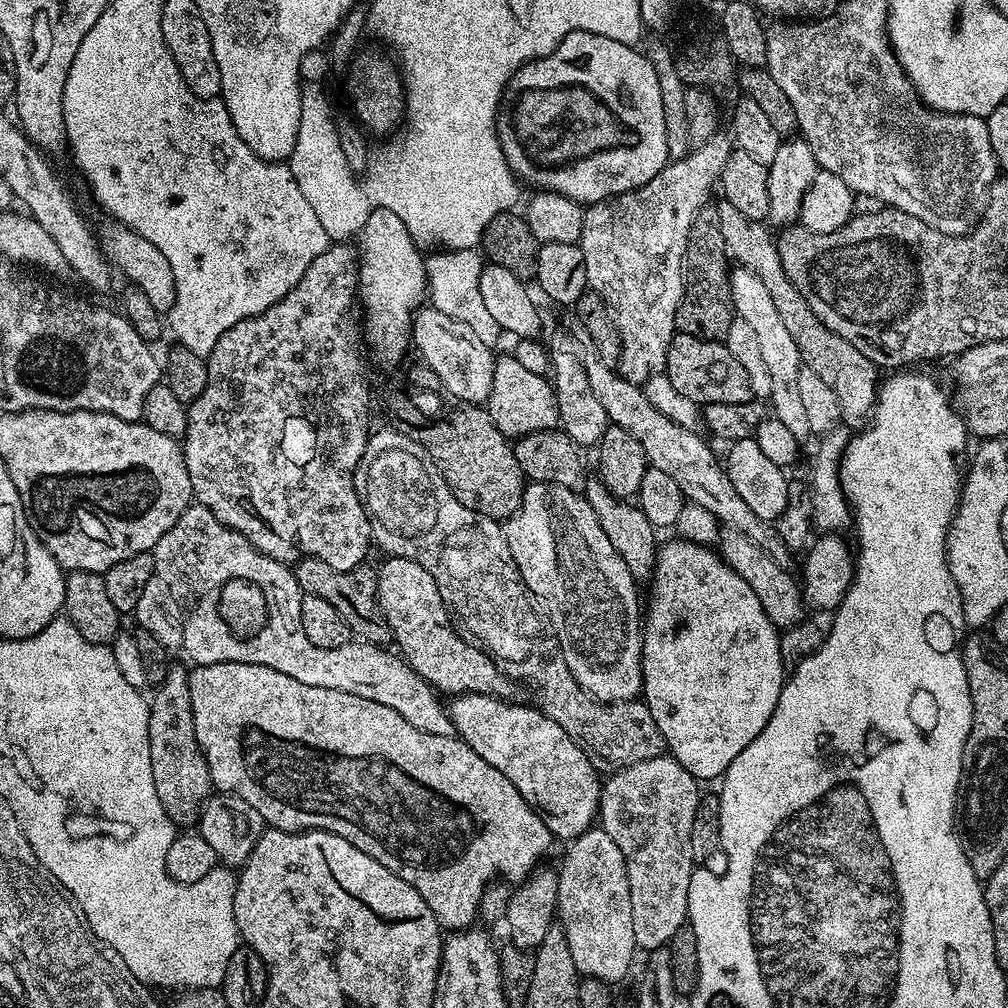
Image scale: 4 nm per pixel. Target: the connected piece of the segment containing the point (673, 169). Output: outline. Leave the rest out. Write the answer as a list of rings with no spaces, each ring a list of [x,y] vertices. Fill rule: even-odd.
[[[717,130],[709,140],[705,140],[703,144],[695,147],[692,151],[694,151],[692,156],[691,154],[685,154],[669,162],[661,172],[654,174],[654,178],[650,178],[650,182],[646,182],[646,186],[635,188],[632,192],[624,192],[621,196],[613,196],[611,200],[603,200],[597,204],[587,205],[584,208],[584,225],[582,226],[582,234],[578,243],[582,250],[582,258],[586,258],[588,286],[591,291],[600,295],[602,302],[606,302],[608,313],[614,318],[614,326],[618,326],[620,331],[622,354],[620,355],[618,372],[629,382],[636,385],[642,386],[651,376],[659,376],[664,372],[666,354],[670,350],[670,342],[678,331],[676,312],[680,308],[680,299],[684,297],[684,251],[688,249],[688,235],[690,234],[692,219],[700,213],[701,208],[709,203],[708,195],[711,194],[712,188],[714,192],[714,185],[720,179],[720,171],[726,166],[728,159],[732,157],[734,151],[733,133],[728,130]]]

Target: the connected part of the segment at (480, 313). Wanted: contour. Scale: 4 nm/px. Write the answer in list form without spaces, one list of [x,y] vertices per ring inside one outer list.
[[[476,248],[462,250],[436,250],[424,261],[424,269],[428,275],[427,295],[431,307],[442,314],[450,314],[450,318],[458,318],[458,322],[466,322],[474,334],[478,334],[481,342],[496,346],[502,337],[502,330],[494,317],[490,315],[486,302],[482,302],[480,279],[486,263],[485,257]]]

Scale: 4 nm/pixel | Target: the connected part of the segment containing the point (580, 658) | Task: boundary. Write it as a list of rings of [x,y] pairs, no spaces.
[[[529,483],[525,487],[520,505],[516,507],[516,513],[509,516],[503,521],[504,537],[510,546],[510,554],[514,558],[514,562],[518,566],[518,570],[522,574],[522,578],[526,582],[526,586],[531,591],[533,597],[538,598],[539,603],[544,603],[543,611],[548,611],[547,619],[550,621],[551,631],[554,633],[556,640],[560,643],[562,650],[562,658],[566,658],[566,666],[570,666],[570,674],[574,674],[574,678],[578,682],[578,686],[582,686],[584,692],[590,693],[595,700],[602,700],[605,704],[617,704],[623,700],[634,700],[641,695],[644,686],[644,675],[642,674],[642,646],[644,645],[644,633],[642,631],[642,598],[636,593],[638,581],[632,576],[630,570],[627,569],[626,562],[622,560],[622,556],[614,550],[614,546],[610,544],[610,539],[599,526],[598,517],[591,509],[590,502],[585,500],[579,491],[567,488],[566,486],[558,486],[557,484],[538,484]]]

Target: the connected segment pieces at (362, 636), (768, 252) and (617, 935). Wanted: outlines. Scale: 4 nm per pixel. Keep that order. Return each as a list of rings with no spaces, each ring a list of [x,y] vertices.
[[[306,556],[295,565],[294,571],[303,595],[317,596],[323,598],[325,602],[330,602],[330,606],[334,606],[334,610],[338,610],[338,614],[342,614],[342,618],[346,618],[353,633],[361,641],[384,646],[392,640],[392,632],[388,628],[388,623],[378,602],[377,569],[368,567],[334,570],[334,566],[326,566],[326,562],[313,556]]]
[[[721,199],[715,205],[718,210],[718,222],[722,226],[722,238],[728,247],[728,255],[739,267],[749,268],[758,278],[762,278],[762,286],[770,290],[770,298],[774,301],[774,307],[778,309],[778,314],[782,317],[782,322],[786,325],[786,330],[790,333],[790,338],[794,338],[794,346],[798,346],[803,367],[814,370],[830,390],[834,390],[834,398],[838,398],[840,407],[840,419],[844,424],[848,423],[852,430],[859,430],[865,427],[866,421],[871,417],[872,410],[876,406],[876,394],[878,391],[878,365],[870,358],[866,358],[846,338],[834,334],[810,310],[806,298],[786,278],[786,270],[782,270],[780,255],[776,250],[776,242],[773,233],[768,233],[763,223],[746,218],[746,214],[735,206],[730,206],[730,202]]]
[[[593,826],[567,845],[568,853],[558,864],[558,922],[564,927],[566,940],[570,942],[570,954],[581,977],[593,976],[607,984],[615,985],[632,968],[632,959],[638,955],[634,938],[634,918],[630,914],[630,882],[626,874],[626,862],[618,842],[610,838],[603,828]]]

